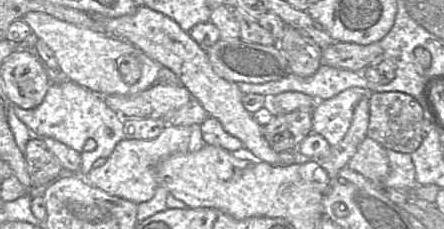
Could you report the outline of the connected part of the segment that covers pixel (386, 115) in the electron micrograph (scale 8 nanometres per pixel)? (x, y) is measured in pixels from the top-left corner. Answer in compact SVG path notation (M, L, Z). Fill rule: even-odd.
M397 91L369 94L370 119L367 137L378 142L386 150L412 154L423 141L424 110L412 96Z

